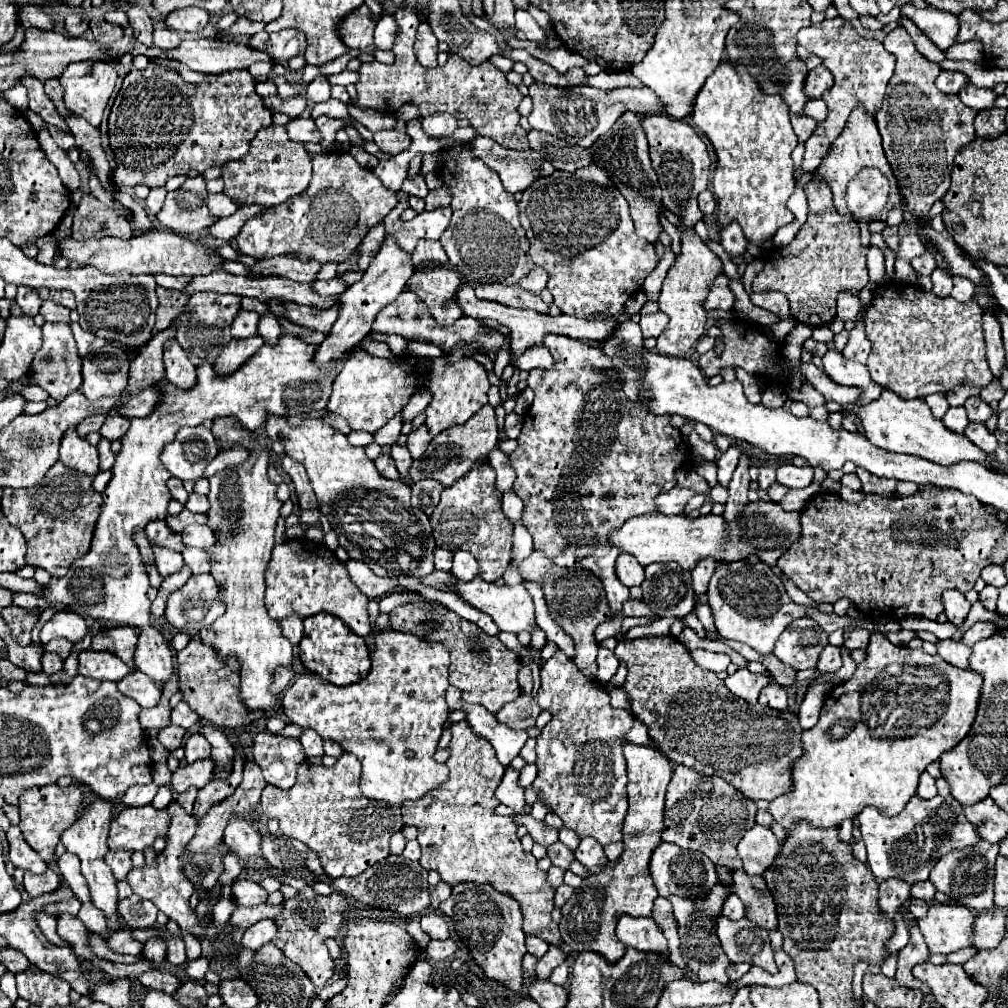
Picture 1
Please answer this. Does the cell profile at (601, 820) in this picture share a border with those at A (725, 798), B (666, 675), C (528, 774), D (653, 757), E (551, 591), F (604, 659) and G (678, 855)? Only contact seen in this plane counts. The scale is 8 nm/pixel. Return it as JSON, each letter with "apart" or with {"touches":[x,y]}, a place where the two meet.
{"A":"apart","B":{"touches":[643,724]},"C":{"touches":[535,775]},"D":{"touches":[627,777]},"E":{"touches":[581,671]},"F":{"touches":[599,683]},"G":"apart"}

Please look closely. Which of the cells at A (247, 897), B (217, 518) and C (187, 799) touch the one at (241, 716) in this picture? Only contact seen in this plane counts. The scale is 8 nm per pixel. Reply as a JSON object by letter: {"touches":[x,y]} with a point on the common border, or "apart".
{"A":"apart","B":{"touches":[238,673]},"C":"apart"}

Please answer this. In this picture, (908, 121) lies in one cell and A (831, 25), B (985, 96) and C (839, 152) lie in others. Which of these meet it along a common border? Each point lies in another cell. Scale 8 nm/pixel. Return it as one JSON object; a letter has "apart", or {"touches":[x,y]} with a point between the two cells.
{"A":{"touches":[891,75]},"B":{"touches":[965,104]},"C":{"touches":[885,153]}}

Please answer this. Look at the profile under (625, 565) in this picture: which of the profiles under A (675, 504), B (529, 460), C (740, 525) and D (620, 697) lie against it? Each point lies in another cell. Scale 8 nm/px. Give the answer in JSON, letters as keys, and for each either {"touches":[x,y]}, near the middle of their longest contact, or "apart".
{"A":"apart","B":{"touches":[616,574]},"C":{"touches":[634,557]},"D":"apart"}

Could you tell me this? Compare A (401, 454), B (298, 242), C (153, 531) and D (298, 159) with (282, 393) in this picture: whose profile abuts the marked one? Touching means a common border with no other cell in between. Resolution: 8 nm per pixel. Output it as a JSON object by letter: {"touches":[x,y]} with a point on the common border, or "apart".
{"A":"apart","B":"apart","C":{"touches":[153,520]},"D":"apart"}

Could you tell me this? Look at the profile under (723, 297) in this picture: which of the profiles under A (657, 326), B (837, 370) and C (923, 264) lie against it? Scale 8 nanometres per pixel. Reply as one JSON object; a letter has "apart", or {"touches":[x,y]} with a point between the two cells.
{"A":"apart","B":"apart","C":"apart"}

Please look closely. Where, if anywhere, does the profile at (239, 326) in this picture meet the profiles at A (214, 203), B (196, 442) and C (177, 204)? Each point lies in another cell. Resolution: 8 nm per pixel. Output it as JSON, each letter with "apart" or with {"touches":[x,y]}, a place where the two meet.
{"A":"apart","B":"apart","C":"apart"}

